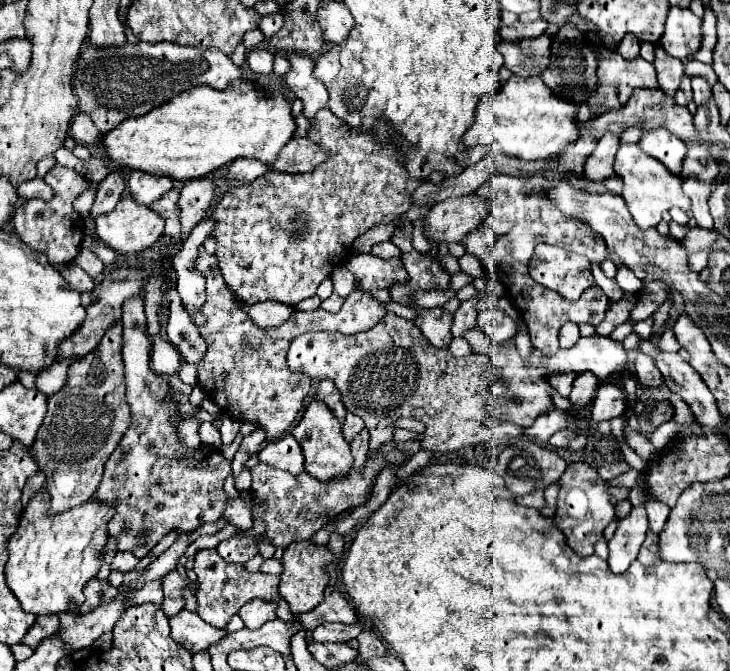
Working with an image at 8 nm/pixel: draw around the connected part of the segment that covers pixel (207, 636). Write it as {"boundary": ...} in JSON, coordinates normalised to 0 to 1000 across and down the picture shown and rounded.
{"boundary":[[[251,909],[248,915],[242,915],[242,921],[237,921],[234,927],[234,948],[253,963],[262,975],[284,969],[289,960],[297,960],[308,951],[311,939],[303,936],[292,936],[284,927],[278,927],[270,915]]]}

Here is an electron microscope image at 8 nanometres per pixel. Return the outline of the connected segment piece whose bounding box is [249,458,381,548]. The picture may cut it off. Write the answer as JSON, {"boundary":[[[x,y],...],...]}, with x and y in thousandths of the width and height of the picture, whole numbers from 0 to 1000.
{"boundary":[[[505,683],[500,689],[497,703],[484,697],[478,712],[459,712],[456,718],[434,718],[434,712],[429,712],[421,703],[401,709],[374,694],[352,692],[349,697],[344,697],[347,721],[341,733],[347,736],[347,748],[352,754],[363,754],[363,760],[347,763],[347,775],[363,778],[360,799],[377,817],[393,817],[399,808],[407,808],[407,805],[423,805],[437,787],[442,787],[462,766],[500,751],[500,742],[508,733],[508,721],[514,718],[519,703],[522,703],[522,686]]]}

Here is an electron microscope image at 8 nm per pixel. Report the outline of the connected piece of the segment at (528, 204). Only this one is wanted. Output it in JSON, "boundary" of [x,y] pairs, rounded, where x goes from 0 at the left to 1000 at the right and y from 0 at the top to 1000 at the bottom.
{"boundary":[[[788,215],[782,221],[774,221],[758,244],[741,253],[733,253],[727,259],[673,262],[659,277],[659,283],[653,283],[653,289],[670,301],[670,319],[659,331],[659,337],[653,337],[653,343],[642,346],[632,358],[637,373],[656,385],[664,404],[674,408],[684,405],[685,410],[711,408],[714,402],[722,402],[723,408],[725,390],[738,362],[793,361],[790,376],[801,380],[808,392],[827,389],[832,385],[827,356],[796,322],[771,319],[758,301],[741,295],[744,289],[749,289],[749,283],[774,271],[779,262],[801,265],[801,241],[812,230],[812,224],[815,224],[815,215]]]}

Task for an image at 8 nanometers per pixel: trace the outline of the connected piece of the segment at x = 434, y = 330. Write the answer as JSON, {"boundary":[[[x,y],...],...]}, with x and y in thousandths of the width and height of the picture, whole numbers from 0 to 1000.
{"boundary":[[[574,459],[574,471],[568,474],[568,483],[579,495],[579,501],[588,504],[588,510],[599,519],[612,519],[621,507],[618,480],[621,471],[607,459]]]}

